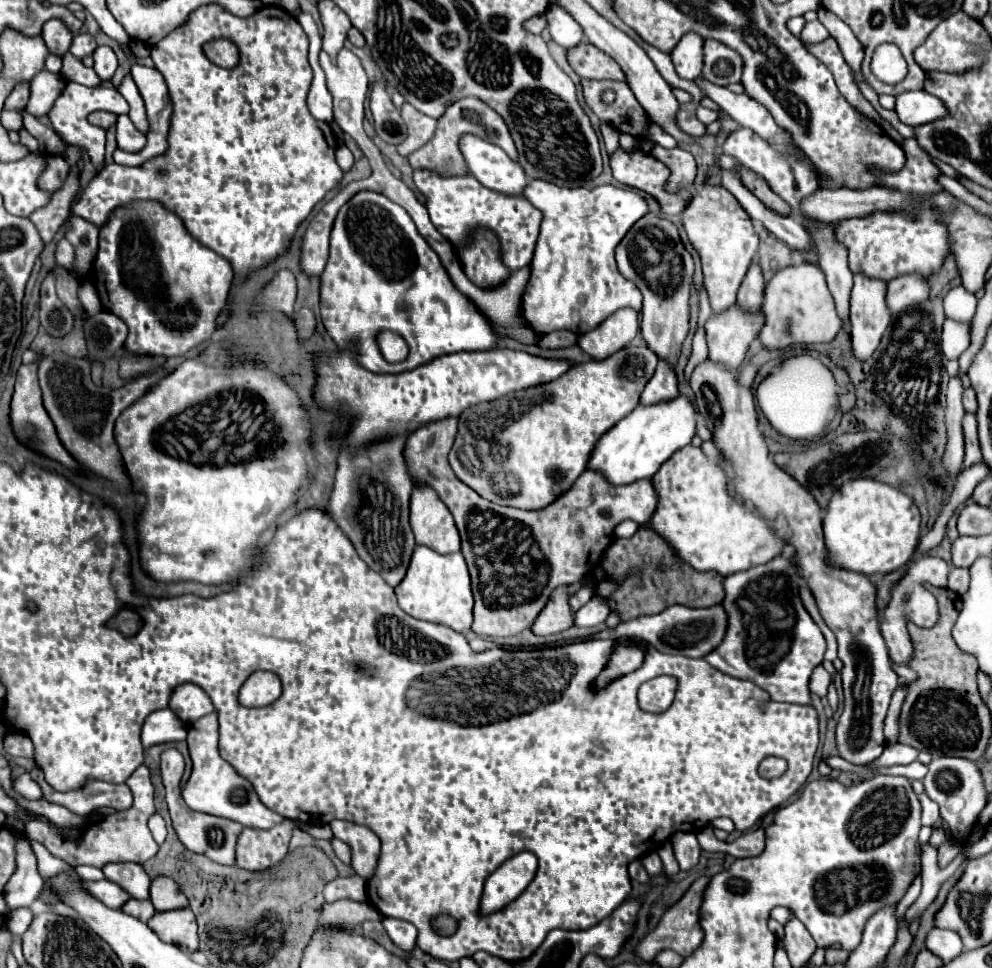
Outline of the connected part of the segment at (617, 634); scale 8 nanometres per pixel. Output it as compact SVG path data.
M720 603L706 607L706 609L672 605L658 615L646 615L646 617L636 617L632 621L624 621L616 629L606 629L604 633L600 633L600 637L614 639L614 641L636 639L636 641L644 641L646 645L650 645L662 653L670 653L670 655L680 653L680 655L698 659L698 657L708 655L712 649L716 649L720 645L720 641L724 639L724 633L726 633L726 627L728 627L728 615L726 615L724 605L720 605Z

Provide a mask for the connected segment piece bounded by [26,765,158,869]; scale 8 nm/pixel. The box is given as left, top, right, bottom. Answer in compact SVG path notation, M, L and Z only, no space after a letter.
M140 765L126 781L130 791L134 793L134 803L128 811L118 811L102 819L102 823L90 825L82 831L78 839L66 837L64 831L54 829L52 825L44 821L30 821L26 825L26 835L32 841L40 841L52 855L60 857L68 865L92 865L102 869L108 863L124 863L124 861L134 861L134 863L144 863L154 857L158 851L158 843L152 839L152 833L148 829L148 817L154 815L154 787L150 783L150 771L146 765Z

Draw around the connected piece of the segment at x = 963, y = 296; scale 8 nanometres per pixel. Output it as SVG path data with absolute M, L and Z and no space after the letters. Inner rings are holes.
M962 285L954 287L946 297L944 297L944 311L946 317L954 319L954 321L970 321L976 313L976 297L972 293L968 293Z

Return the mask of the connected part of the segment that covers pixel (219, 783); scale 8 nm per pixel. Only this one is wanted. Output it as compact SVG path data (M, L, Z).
M216 711L200 717L198 721L190 725L186 743L188 743L190 757L192 757L192 775L188 783L184 785L184 801L192 811L232 819L252 829L270 829L282 823L282 817L266 809L260 803L256 791L248 783L242 783L240 787L240 781L244 781L244 777L234 773L234 769L220 757L218 753L218 713Z

